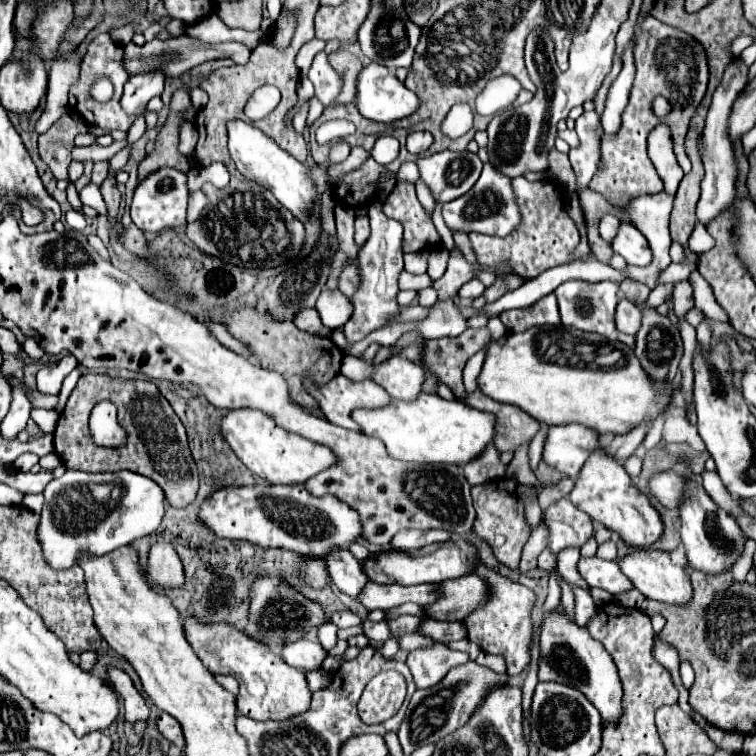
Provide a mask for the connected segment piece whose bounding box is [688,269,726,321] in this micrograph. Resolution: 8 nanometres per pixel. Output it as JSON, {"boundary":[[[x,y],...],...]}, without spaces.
{"boundary":[[[692,269],[690,277],[688,277],[692,289],[694,289],[694,307],[700,309],[706,317],[716,319],[716,321],[726,321],[726,313],[722,311],[722,307],[716,303],[714,293],[710,291],[710,283],[700,275],[698,269]]]}

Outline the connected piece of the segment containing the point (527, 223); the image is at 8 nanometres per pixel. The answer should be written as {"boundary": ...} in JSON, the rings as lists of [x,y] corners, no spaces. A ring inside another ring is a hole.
{"boundary":[[[516,177],[512,181],[518,209],[522,209],[520,225],[508,237],[486,237],[480,233],[470,233],[470,243],[476,253],[476,261],[482,265],[496,265],[508,261],[516,275],[524,279],[534,279],[542,271],[568,263],[572,249],[578,245],[580,234],[562,207],[562,189],[548,181],[530,183],[526,177]]]}

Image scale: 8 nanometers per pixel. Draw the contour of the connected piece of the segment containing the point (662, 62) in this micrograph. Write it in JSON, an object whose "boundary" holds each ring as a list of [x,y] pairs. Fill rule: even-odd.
{"boundary":[[[648,15],[636,29],[634,39],[634,63],[636,63],[636,77],[630,91],[628,105],[622,113],[622,125],[620,131],[614,135],[604,133],[604,157],[602,165],[591,179],[590,187],[602,193],[610,203],[622,205],[628,199],[634,199],[642,193],[660,193],[662,179],[658,177],[648,153],[648,135],[658,123],[666,123],[672,133],[674,141],[674,155],[684,173],[691,170],[691,162],[684,153],[684,137],[688,131],[688,123],[696,107],[700,105],[706,83],[708,83],[708,65],[706,65],[706,53],[698,41],[694,41],[690,35],[664,25],[662,21]],[[656,95],[664,95],[672,103],[672,113],[664,119],[656,117],[652,113],[652,99]]]}

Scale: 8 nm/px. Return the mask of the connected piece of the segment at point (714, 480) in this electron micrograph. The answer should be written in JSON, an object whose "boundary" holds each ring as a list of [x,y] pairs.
{"boundary":[[[704,471],[702,473],[702,485],[704,485],[706,493],[712,495],[712,499],[720,507],[724,507],[724,509],[736,509],[738,507],[738,503],[726,493],[726,489],[724,489],[724,485],[722,485],[722,481],[720,481],[716,471]]]}

